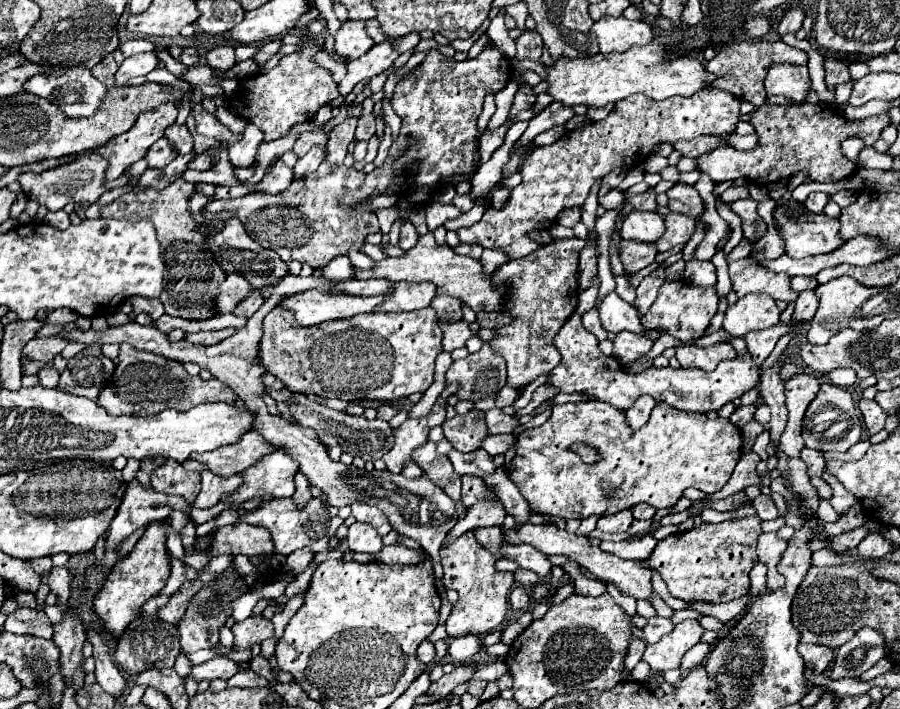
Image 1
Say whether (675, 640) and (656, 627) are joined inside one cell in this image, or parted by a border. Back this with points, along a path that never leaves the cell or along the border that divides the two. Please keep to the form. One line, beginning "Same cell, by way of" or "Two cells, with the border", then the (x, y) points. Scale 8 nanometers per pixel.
Two cells, with the border (649, 644), (654, 644), (655, 642), (658, 642), (665, 634), (671, 632), (674, 625)

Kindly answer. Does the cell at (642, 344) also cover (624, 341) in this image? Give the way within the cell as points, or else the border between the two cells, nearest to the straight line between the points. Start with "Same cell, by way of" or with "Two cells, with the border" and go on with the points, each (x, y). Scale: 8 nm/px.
Same cell, by way of (633, 344)

